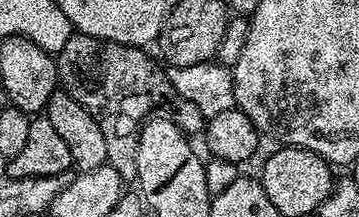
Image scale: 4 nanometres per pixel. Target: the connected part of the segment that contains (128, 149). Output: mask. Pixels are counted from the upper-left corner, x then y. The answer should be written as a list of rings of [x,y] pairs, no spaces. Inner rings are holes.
[[[75,32],[56,56],[61,89],[88,108],[88,112],[92,112],[108,144],[106,161],[116,168],[116,172],[120,172],[123,180],[137,175],[138,134],[142,130],[142,123],[151,117],[150,109],[161,98],[175,97],[167,71],[157,61],[154,63],[146,53],[141,46],[105,42]]]

